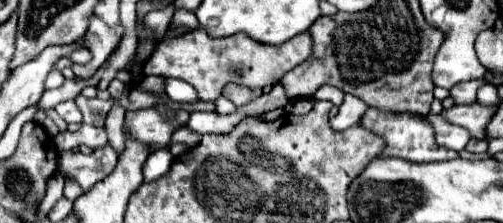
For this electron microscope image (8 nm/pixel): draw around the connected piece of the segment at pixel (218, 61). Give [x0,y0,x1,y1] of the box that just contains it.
[145,29,309,101]

